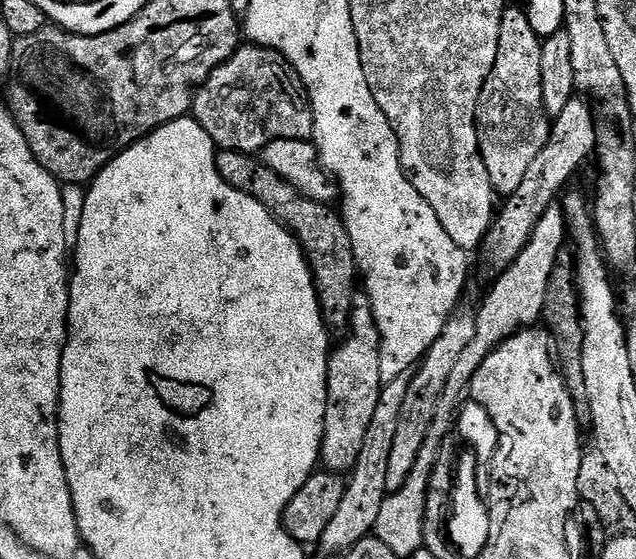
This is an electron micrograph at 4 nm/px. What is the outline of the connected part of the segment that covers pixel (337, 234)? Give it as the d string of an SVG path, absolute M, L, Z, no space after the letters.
M218 150L217 168L219 177L223 177L227 185L258 199L280 223L284 223L293 232L293 238L300 243L305 260L309 262L309 271L313 274L321 316L330 328L348 328L353 312L353 297L359 291L359 272L345 220L330 204L311 201L299 193L299 189L283 181L283 177L277 173L271 173L271 169L267 169L267 165L252 154Z

